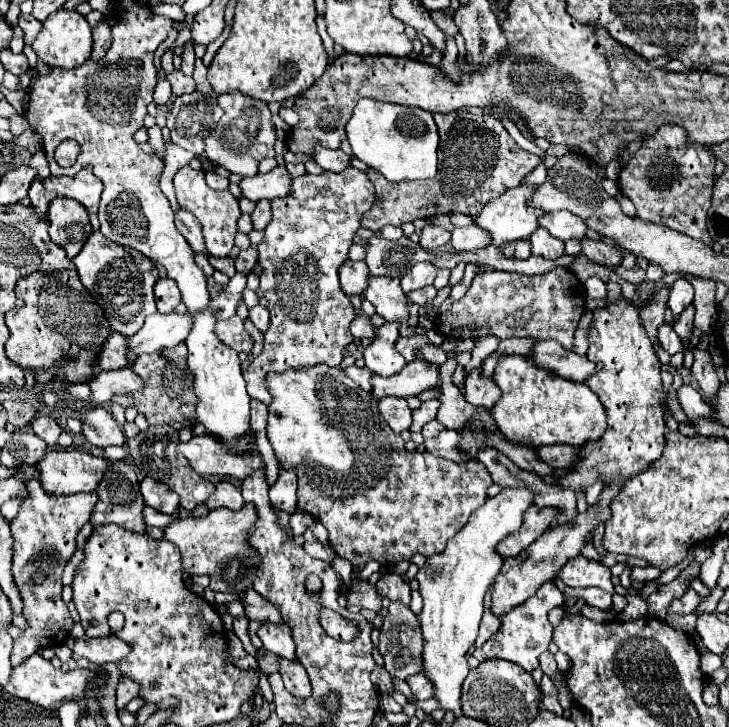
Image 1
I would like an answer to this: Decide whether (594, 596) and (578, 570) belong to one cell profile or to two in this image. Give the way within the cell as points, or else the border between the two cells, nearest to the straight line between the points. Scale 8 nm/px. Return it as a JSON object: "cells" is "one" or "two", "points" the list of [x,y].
{"cells":"two","points":[[557,577],[565,586],[571,588],[597,587],[610,592],[612,595]]}

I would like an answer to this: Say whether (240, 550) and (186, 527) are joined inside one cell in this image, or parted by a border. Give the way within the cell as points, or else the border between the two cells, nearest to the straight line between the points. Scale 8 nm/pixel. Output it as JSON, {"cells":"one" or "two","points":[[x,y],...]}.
{"cells":"one","points":[[213,545]]}

